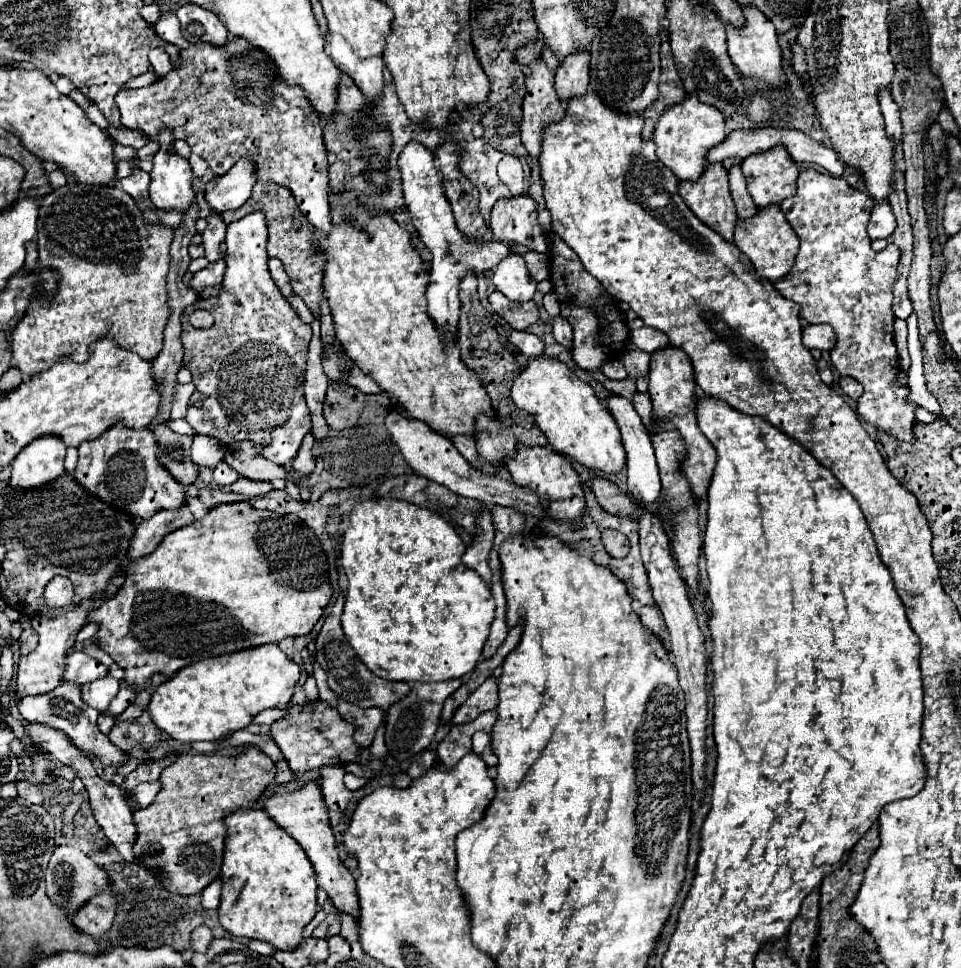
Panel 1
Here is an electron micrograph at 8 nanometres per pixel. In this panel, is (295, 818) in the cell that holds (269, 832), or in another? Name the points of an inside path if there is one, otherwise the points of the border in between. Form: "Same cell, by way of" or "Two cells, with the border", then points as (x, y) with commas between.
Two cells, with the border (263, 810), (305, 850), (317, 874), (318, 888)

